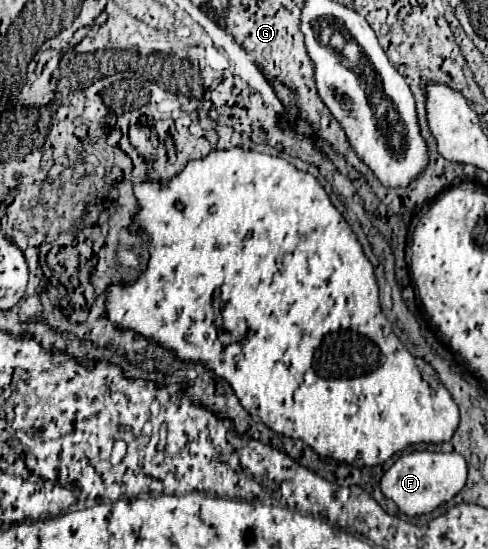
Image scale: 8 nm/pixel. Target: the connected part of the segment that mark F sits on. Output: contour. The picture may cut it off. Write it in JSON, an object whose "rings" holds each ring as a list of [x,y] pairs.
{"rings":[[[414,450],[402,454],[382,476],[380,486],[386,498],[394,500],[398,510],[406,516],[418,516],[436,510],[440,504],[452,500],[466,484],[466,460],[454,452]]]}

